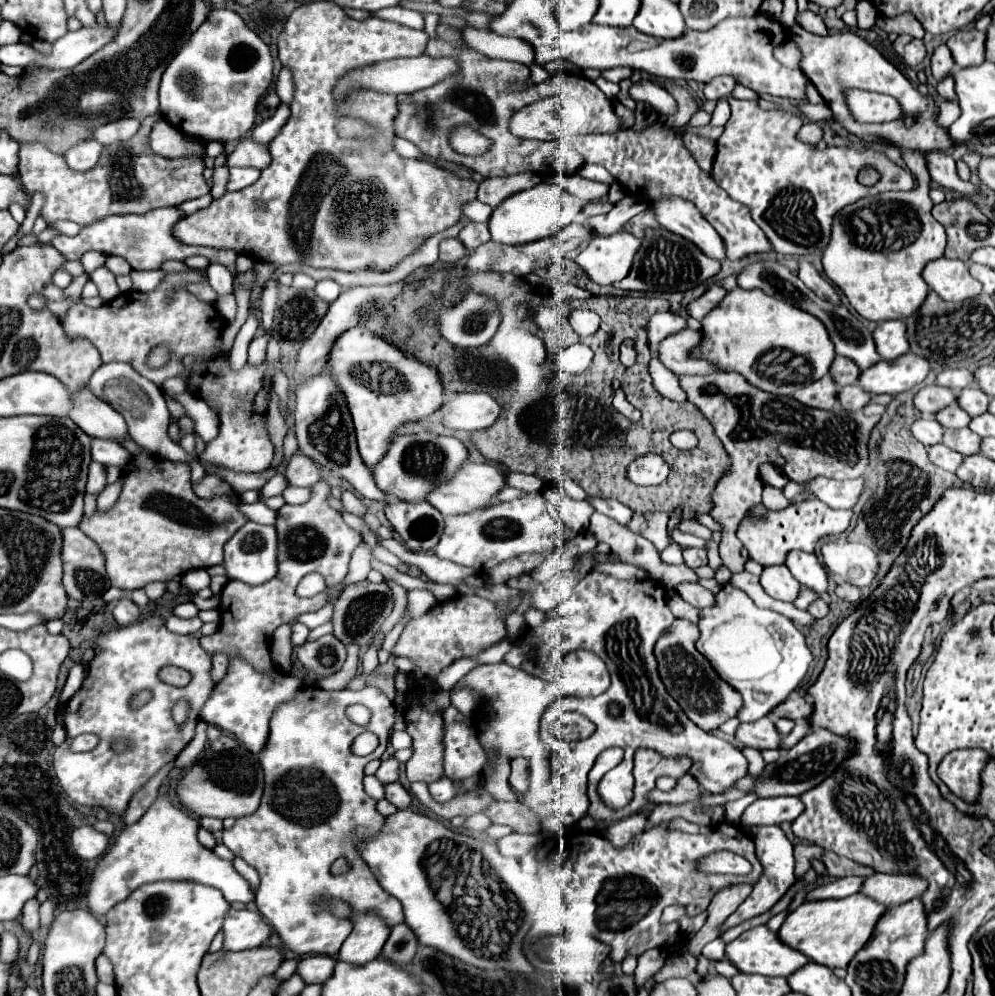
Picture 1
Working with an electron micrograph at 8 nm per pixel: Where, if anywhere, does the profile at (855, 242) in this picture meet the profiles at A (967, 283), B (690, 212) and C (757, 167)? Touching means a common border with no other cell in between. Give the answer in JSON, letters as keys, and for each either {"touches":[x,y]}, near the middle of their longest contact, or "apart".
{"A":{"touches":[923,270]},"B":"apart","C":{"touches":[856,201]}}

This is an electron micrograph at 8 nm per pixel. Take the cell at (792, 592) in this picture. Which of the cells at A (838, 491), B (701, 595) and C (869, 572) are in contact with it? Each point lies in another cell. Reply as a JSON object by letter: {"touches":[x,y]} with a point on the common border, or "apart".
{"A":"apart","B":"apart","C":"apart"}

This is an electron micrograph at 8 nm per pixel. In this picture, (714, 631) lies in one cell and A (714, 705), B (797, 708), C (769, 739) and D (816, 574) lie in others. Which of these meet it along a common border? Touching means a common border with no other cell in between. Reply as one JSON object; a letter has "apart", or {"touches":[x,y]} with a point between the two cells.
{"A":{"touches":[716,671]},"B":{"touches":[776,705]},"C":{"touches":[754,721]},"D":"apart"}

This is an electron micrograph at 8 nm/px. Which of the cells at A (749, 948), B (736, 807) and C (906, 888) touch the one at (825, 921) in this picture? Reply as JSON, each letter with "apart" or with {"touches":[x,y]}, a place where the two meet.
{"A":{"touches":[792,947]},"B":"apart","C":{"touches":[874,899]}}

